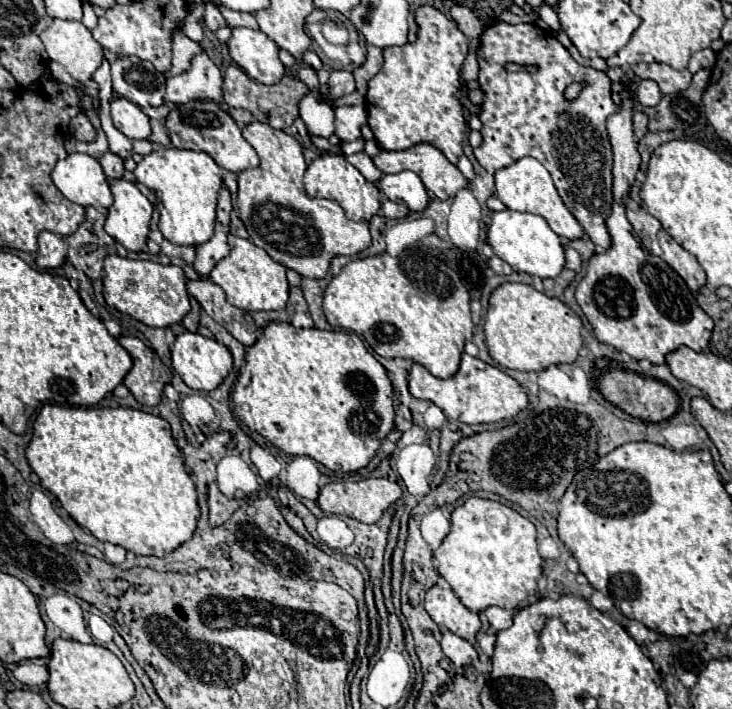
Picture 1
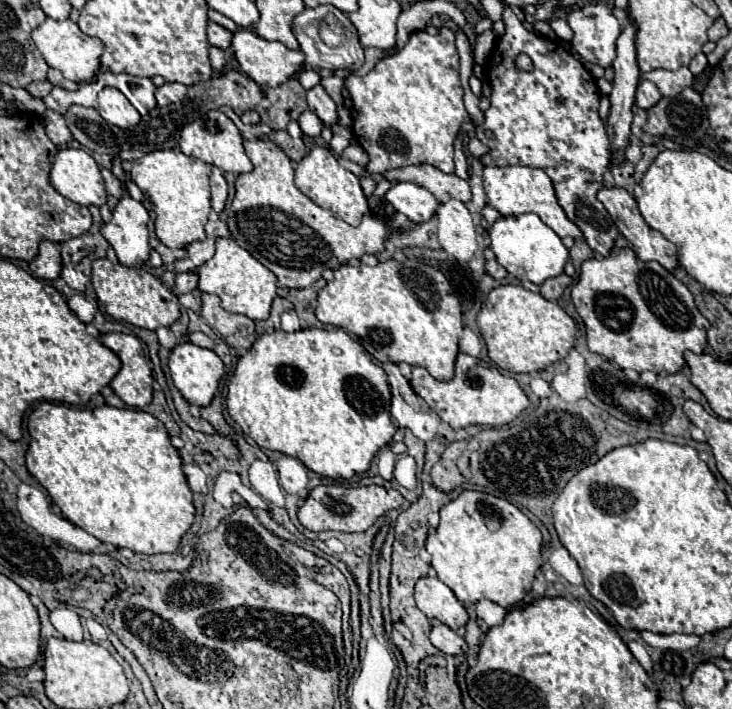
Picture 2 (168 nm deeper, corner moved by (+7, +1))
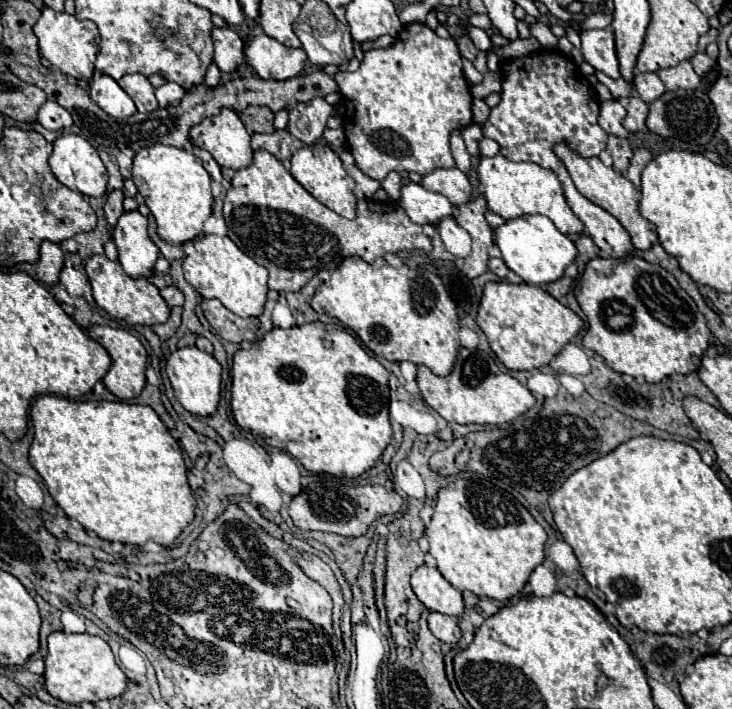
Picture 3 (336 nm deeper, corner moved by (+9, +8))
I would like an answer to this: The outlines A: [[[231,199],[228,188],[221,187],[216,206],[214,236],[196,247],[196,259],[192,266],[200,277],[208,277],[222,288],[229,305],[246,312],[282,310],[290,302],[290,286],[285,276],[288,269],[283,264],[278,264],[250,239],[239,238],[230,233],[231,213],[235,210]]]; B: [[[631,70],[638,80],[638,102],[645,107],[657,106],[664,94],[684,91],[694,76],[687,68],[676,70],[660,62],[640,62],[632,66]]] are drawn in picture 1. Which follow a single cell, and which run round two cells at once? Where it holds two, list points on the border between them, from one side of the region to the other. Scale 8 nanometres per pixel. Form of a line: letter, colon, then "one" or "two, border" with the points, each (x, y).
A: two, border (229, 232), (227, 234), (229, 252), (210, 270), (208, 276)
B: two, border (638, 80), (651, 79), (663, 95)

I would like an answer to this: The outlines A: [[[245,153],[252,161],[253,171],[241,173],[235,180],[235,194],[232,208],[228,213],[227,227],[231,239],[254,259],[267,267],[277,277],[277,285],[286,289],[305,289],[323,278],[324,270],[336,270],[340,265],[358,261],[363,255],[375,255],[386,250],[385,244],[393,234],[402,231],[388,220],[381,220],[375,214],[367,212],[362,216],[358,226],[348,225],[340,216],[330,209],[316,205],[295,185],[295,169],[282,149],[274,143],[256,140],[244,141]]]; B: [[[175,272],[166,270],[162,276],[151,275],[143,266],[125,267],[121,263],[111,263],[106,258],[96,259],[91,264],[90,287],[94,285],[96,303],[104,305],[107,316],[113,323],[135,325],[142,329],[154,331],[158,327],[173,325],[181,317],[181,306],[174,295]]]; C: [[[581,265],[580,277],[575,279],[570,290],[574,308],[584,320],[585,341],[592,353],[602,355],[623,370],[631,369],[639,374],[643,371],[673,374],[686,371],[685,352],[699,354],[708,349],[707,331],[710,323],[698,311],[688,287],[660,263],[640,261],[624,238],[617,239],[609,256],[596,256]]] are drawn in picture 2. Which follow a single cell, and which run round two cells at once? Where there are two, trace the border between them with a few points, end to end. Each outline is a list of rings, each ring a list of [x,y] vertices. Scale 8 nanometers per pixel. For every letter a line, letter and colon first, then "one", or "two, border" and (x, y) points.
A: one
B: one
C: one

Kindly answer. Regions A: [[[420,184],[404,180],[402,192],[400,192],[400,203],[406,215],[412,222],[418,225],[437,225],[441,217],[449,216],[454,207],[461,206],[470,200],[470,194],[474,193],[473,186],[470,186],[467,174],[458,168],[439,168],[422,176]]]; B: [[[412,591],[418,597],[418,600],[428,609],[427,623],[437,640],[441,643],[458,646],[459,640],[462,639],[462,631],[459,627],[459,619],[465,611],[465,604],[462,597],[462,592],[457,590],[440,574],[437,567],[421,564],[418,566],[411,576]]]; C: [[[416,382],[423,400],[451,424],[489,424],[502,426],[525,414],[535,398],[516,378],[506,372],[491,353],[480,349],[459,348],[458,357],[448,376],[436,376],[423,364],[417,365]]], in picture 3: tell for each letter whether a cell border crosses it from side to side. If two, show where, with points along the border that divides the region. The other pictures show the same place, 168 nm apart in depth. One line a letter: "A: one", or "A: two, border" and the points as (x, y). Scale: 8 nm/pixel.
A: two, border (419, 184), (431, 191), (441, 193), (454, 206)
B: two, border (429, 611), (440, 611), (455, 616), (458, 619)
C: one

